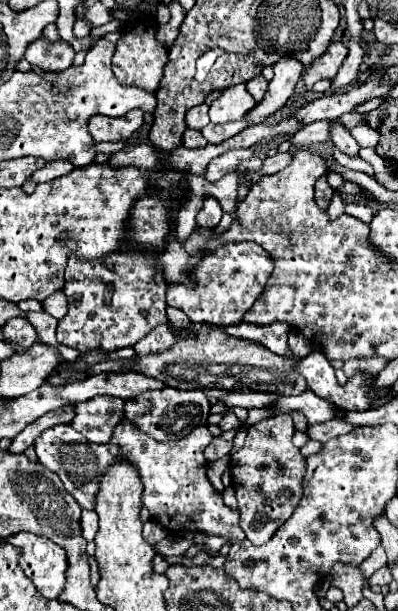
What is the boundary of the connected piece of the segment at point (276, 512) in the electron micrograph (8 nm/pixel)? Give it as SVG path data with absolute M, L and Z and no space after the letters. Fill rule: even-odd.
M277 414L253 424L247 430L243 448L231 454L231 486L239 500L241 528L249 542L265 544L285 520L291 518L303 494L305 458L293 446L293 420L289 414Z

